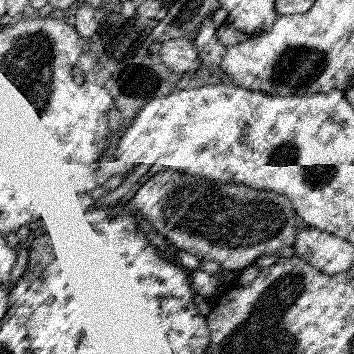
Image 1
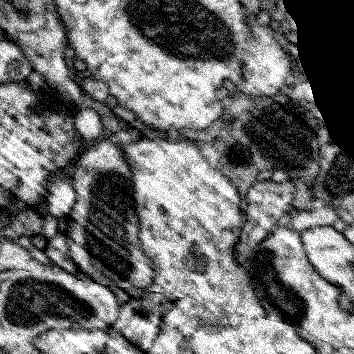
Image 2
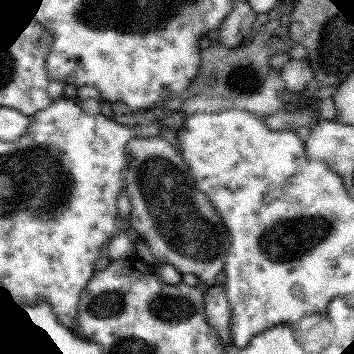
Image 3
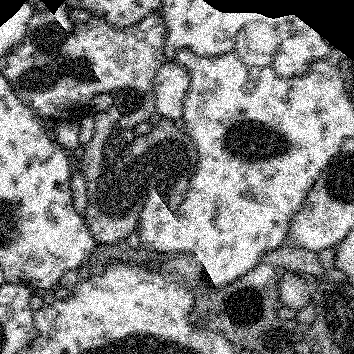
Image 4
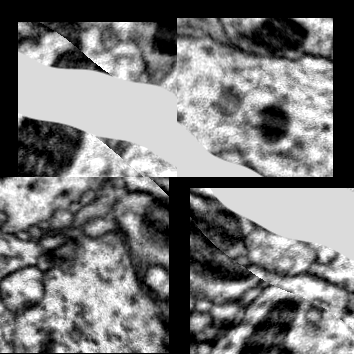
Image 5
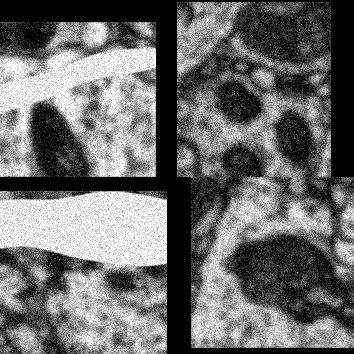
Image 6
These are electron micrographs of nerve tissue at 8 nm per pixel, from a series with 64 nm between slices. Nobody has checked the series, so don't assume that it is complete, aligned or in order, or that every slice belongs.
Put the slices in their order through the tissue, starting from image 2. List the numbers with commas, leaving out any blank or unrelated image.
2, 5, 1, 4, 3, 6

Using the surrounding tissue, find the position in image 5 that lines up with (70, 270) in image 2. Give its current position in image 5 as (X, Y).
(249, 298)

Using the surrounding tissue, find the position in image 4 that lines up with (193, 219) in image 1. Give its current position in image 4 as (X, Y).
(112, 181)

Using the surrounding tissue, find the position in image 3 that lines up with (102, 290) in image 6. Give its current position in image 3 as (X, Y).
(153, 30)

